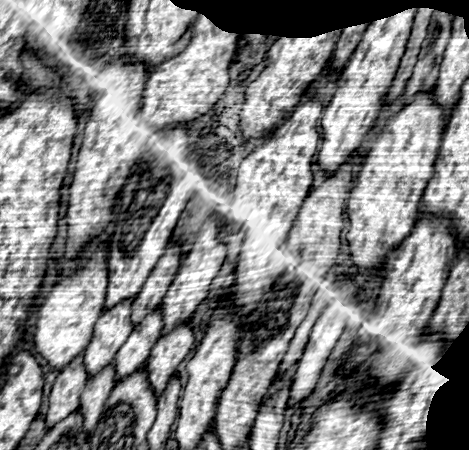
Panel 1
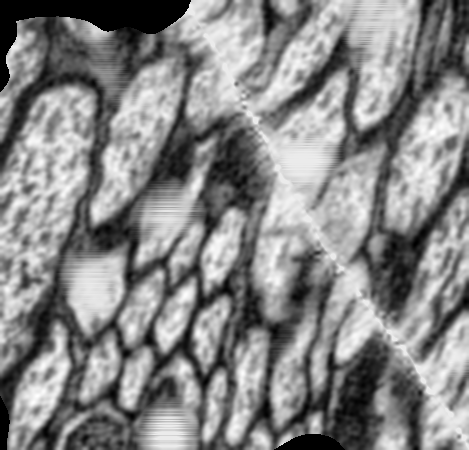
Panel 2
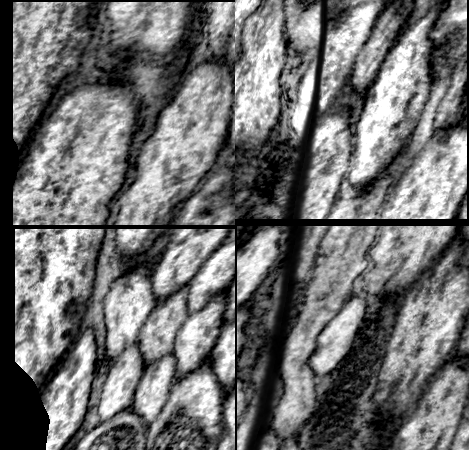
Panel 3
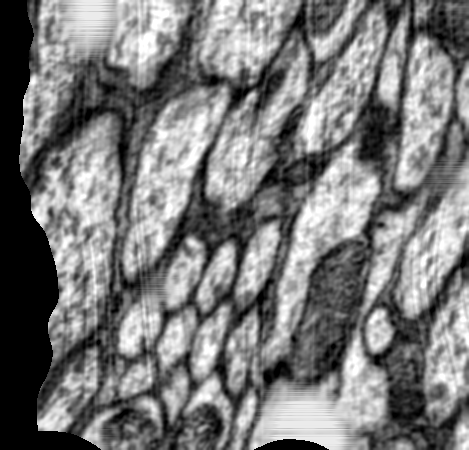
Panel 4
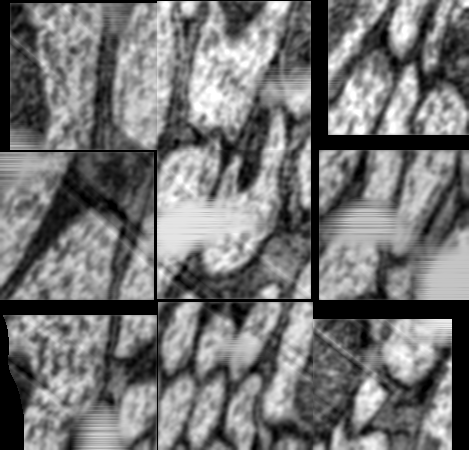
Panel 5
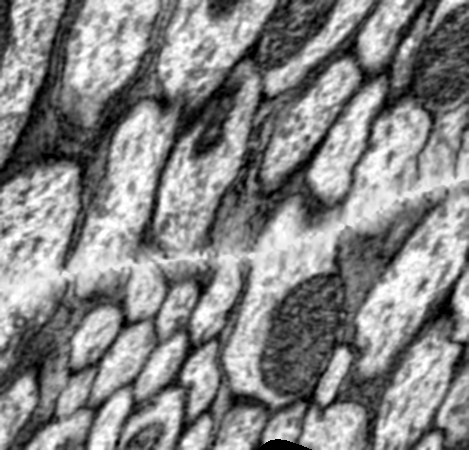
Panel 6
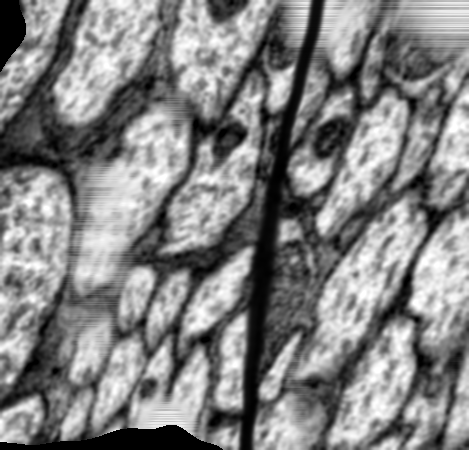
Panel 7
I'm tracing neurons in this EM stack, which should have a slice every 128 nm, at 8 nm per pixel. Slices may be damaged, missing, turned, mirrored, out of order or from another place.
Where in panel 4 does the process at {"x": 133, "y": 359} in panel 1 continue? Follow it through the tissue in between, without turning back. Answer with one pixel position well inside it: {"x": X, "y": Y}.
{"x": 204, "y": 358}

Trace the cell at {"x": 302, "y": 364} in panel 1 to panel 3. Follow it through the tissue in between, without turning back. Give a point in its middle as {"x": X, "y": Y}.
{"x": 336, "y": 341}

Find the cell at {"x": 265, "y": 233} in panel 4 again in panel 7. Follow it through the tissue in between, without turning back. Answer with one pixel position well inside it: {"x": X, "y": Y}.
{"x": 215, "y": 297}

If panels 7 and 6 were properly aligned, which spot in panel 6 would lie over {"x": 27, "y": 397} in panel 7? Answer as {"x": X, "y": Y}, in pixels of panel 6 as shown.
{"x": 20, "y": 391}

